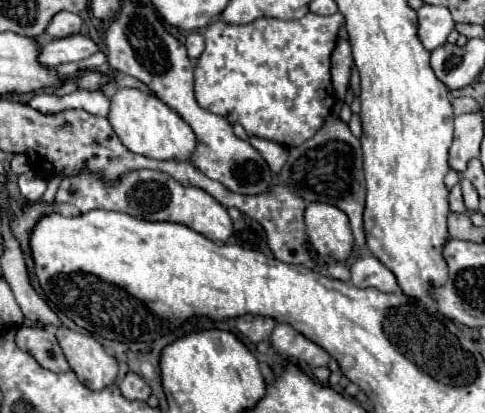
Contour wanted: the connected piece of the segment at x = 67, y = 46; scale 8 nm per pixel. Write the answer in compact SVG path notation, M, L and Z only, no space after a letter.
M71 35L65 39L53 39L43 45L43 53L39 55L39 61L49 67L57 67L61 63L73 63L87 59L99 51L97 43L87 35Z

